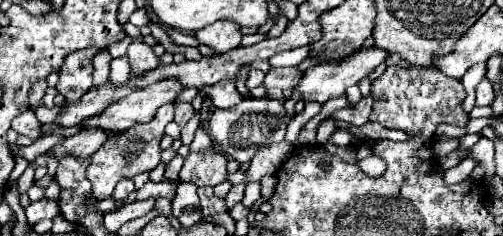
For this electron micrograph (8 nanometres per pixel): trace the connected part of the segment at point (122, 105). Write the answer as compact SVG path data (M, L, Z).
M160 80L152 86L146 86L144 90L138 90L130 94L128 98L122 98L114 102L112 106L104 108L102 114L94 114L92 118L80 122L80 126L86 130L88 126L100 126L102 130L126 130L134 122L150 122L152 116L156 114L158 106L174 102L176 92L174 92L174 82L176 82L176 92L182 88L178 80Z

